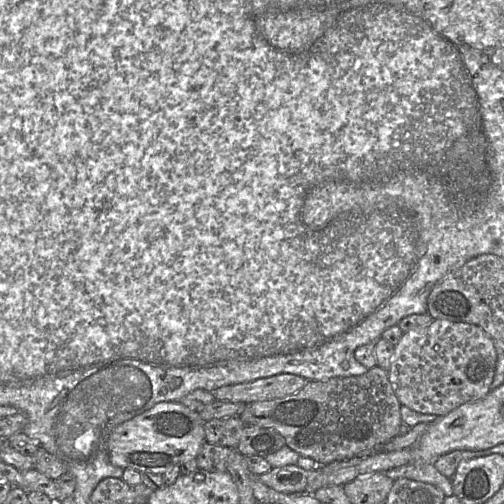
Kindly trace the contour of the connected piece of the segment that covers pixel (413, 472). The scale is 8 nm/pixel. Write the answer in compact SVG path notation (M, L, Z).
M432 463L402 465L383 473L393 479L407 478L432 484L446 496L454 494L451 479L441 474Z

